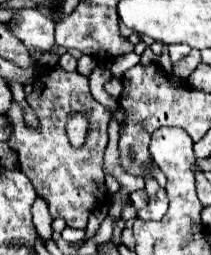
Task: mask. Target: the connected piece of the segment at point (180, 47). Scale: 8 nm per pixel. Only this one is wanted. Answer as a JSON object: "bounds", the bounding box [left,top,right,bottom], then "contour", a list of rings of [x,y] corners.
{"bounds":[168,44,192,64],"contour":[[[170,44],[170,46],[168,46],[168,52],[170,52],[172,64],[176,64],[176,62],[182,60],[184,56],[188,56],[190,50],[192,50],[192,48],[190,48],[188,44]]]}

